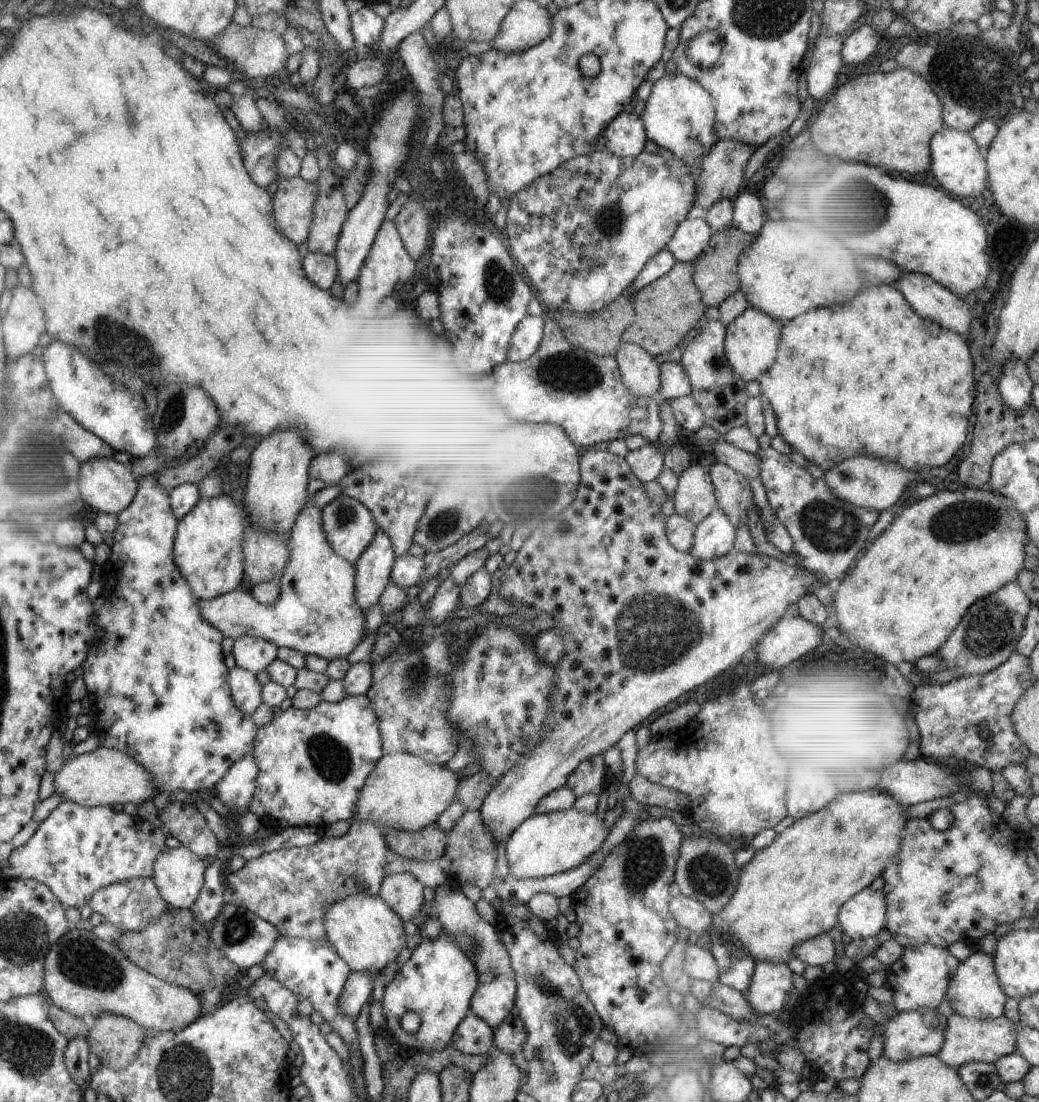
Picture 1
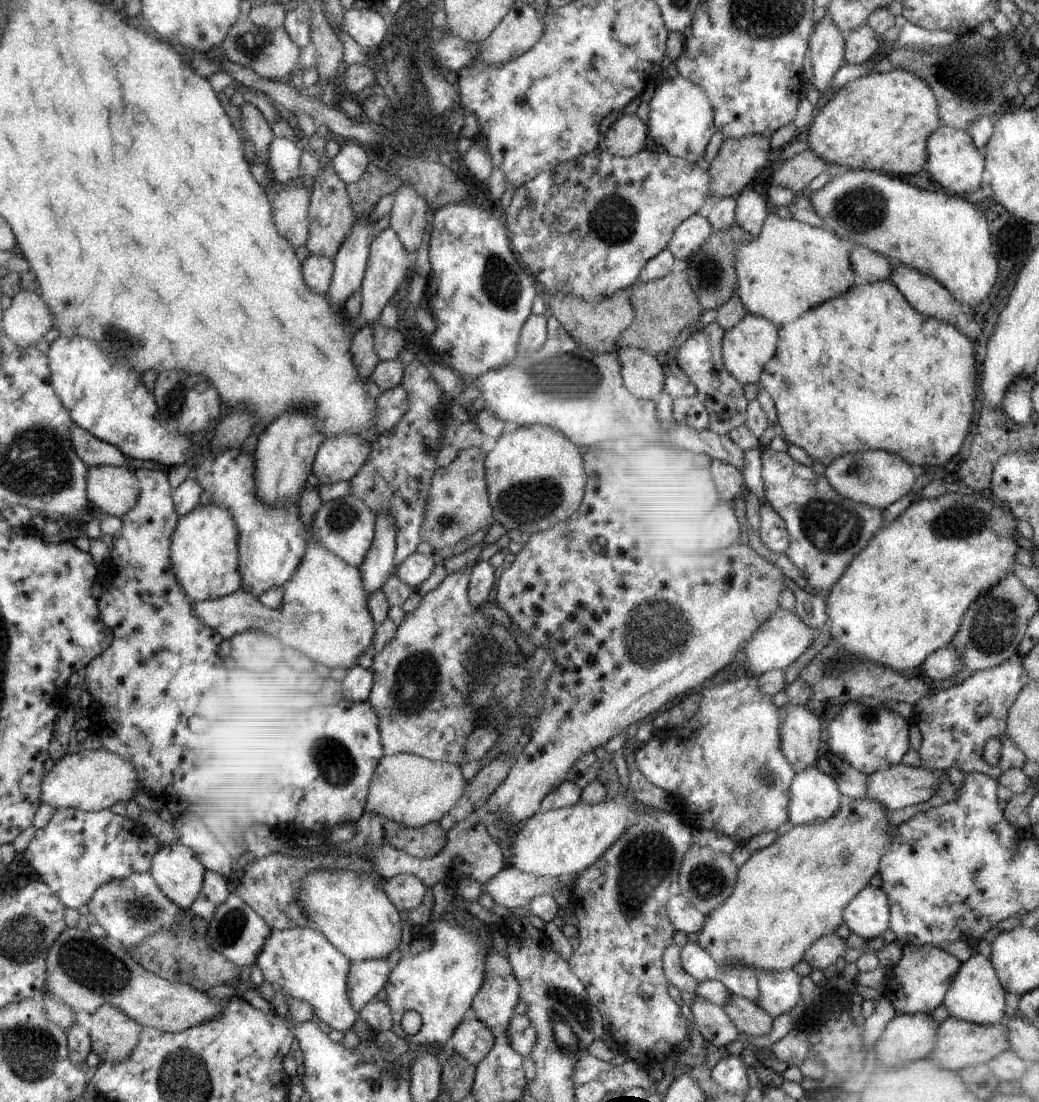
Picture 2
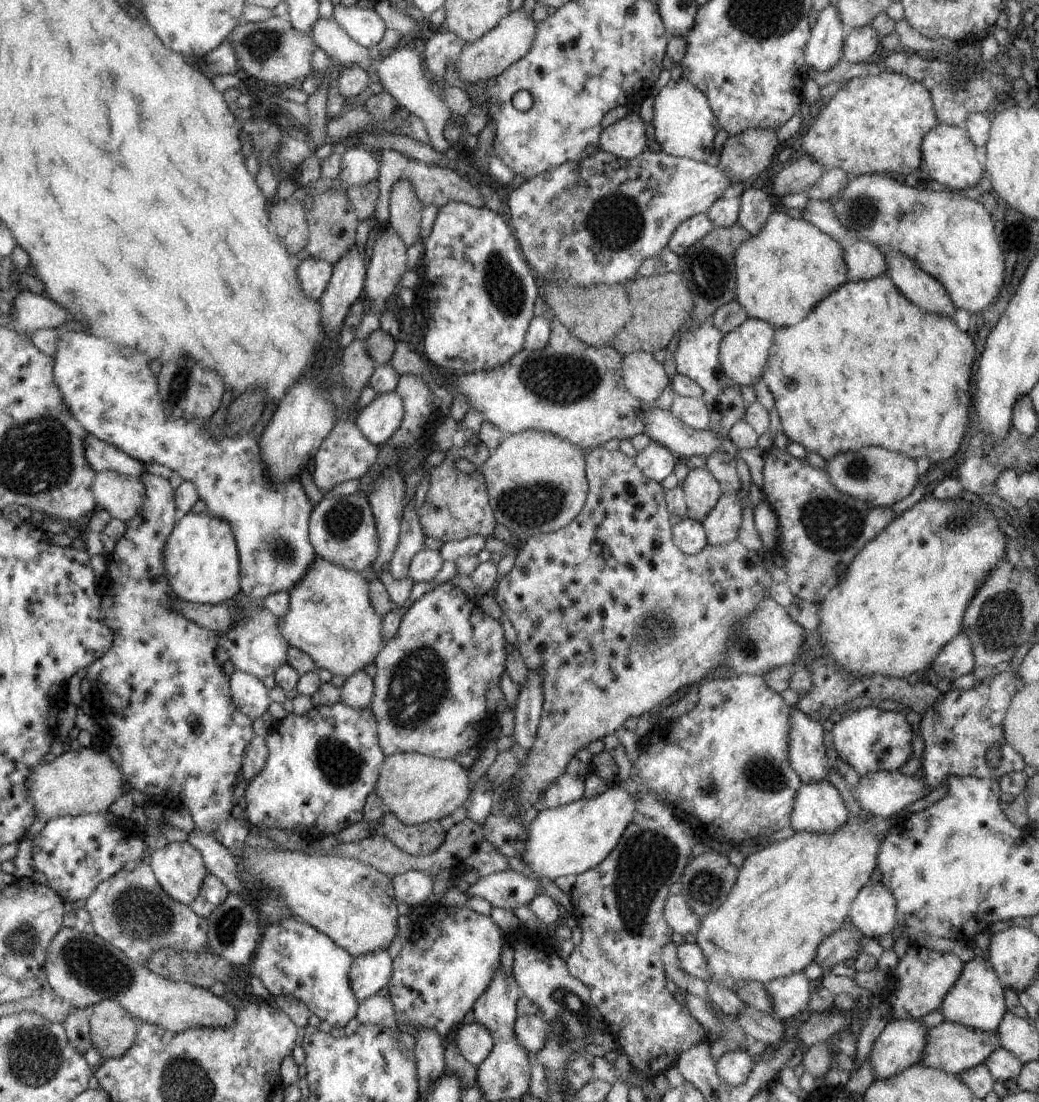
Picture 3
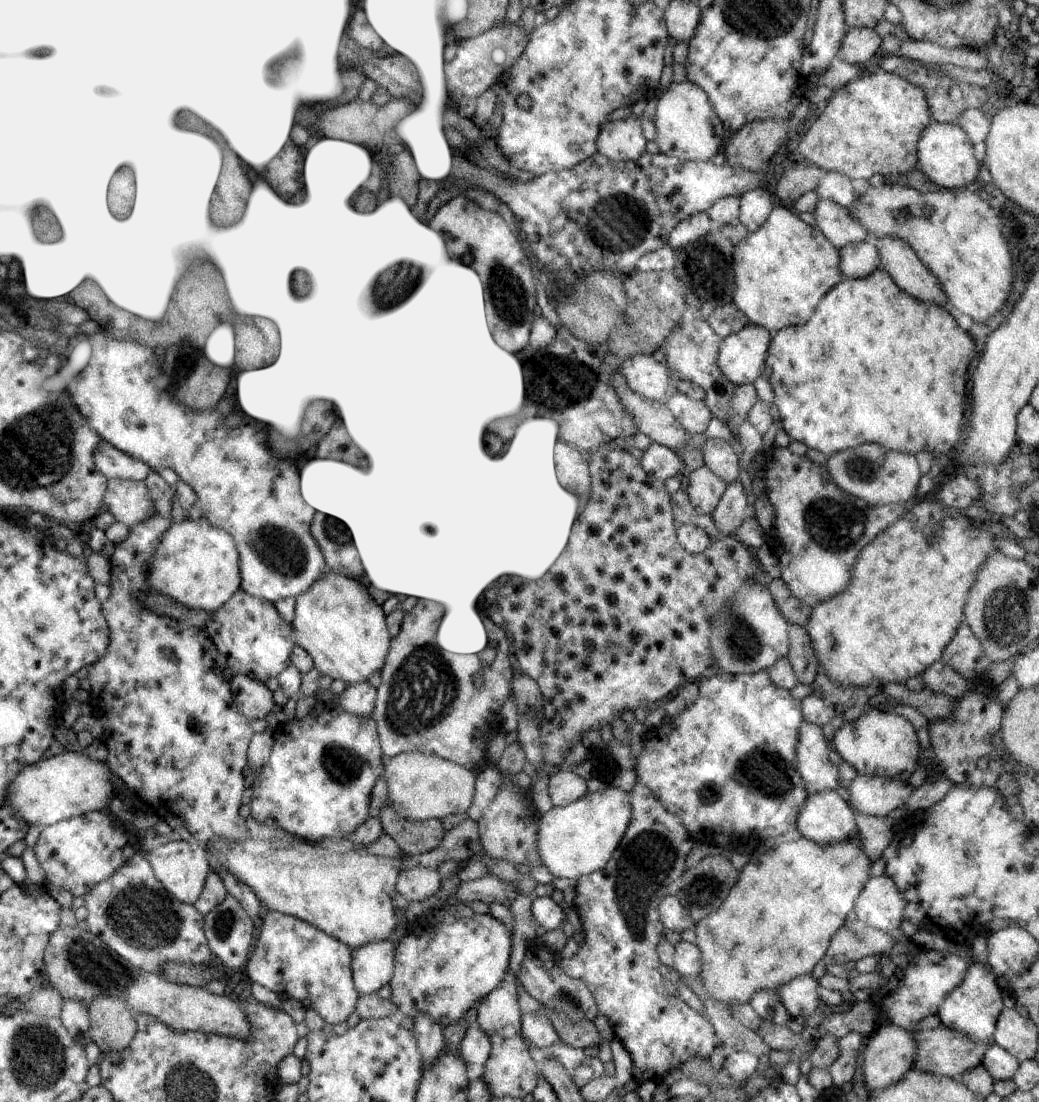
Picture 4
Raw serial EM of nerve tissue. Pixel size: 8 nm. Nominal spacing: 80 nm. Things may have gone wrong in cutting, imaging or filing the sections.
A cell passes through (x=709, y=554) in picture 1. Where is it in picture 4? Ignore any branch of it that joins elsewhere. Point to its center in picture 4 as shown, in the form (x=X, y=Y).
(x=730, y=513)

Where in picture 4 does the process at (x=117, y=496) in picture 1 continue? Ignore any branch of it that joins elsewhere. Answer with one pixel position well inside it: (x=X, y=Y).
(x=130, y=501)

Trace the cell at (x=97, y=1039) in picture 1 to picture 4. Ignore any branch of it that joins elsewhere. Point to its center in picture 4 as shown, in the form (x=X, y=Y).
(x=112, y=1026)

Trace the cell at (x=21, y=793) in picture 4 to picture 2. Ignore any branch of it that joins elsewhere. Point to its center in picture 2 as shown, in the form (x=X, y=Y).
(x=90, y=780)

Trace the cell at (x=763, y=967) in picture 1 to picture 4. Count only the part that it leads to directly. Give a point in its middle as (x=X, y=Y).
(x=799, y=995)

